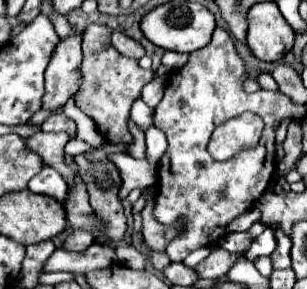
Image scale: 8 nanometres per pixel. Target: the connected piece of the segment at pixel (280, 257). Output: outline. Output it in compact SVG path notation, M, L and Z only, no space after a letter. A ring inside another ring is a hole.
M272 227L274 237L276 237L276 251L270 255L273 269L288 269L291 267L290 257L290 237L284 235L280 227Z

